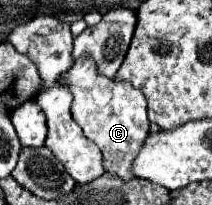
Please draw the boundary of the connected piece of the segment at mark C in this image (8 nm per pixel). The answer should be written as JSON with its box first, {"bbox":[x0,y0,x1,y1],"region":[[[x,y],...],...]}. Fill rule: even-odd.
{"bbox":[63,56,151,180],"region":[[[87,56],[75,60],[63,82],[69,84],[69,90],[73,94],[71,116],[83,128],[83,134],[99,146],[105,172],[119,176],[121,180],[133,180],[133,162],[139,154],[139,148],[143,148],[143,140],[147,140],[151,126],[147,118],[145,96],[127,82],[115,82],[101,76],[93,60]]]}

